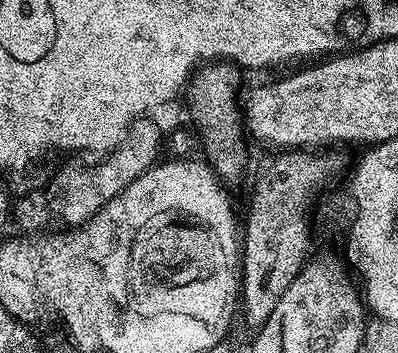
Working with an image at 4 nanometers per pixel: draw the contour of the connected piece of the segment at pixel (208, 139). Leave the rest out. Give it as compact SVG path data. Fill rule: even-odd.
M210 62L200 65L187 85L189 116L201 136L204 157L216 175L225 182L239 177L247 162L245 127L239 100L237 104L241 76L242 69L232 62Z

